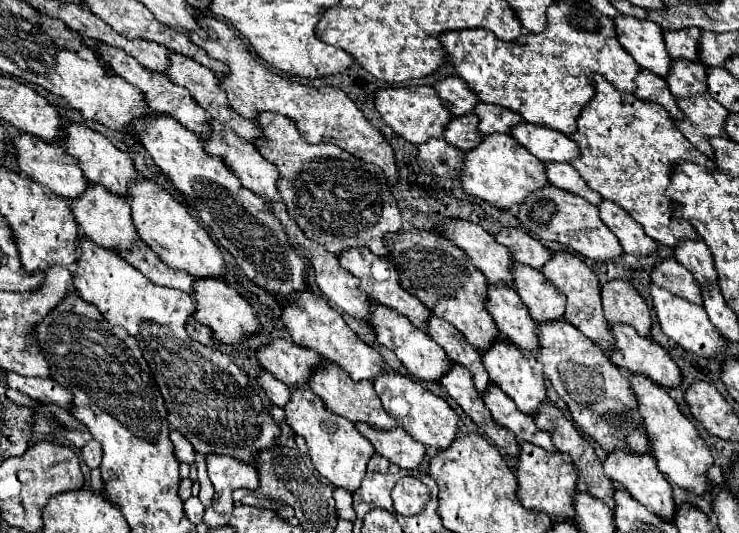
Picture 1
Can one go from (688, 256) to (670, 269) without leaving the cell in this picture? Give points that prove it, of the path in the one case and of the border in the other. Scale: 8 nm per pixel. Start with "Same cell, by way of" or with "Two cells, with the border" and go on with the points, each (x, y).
Two cells, with the border (674, 258), (677, 259), (677, 262), (680, 262), (689, 272), (691, 272), (691, 274), (695, 277), (695, 280), (700, 285)

